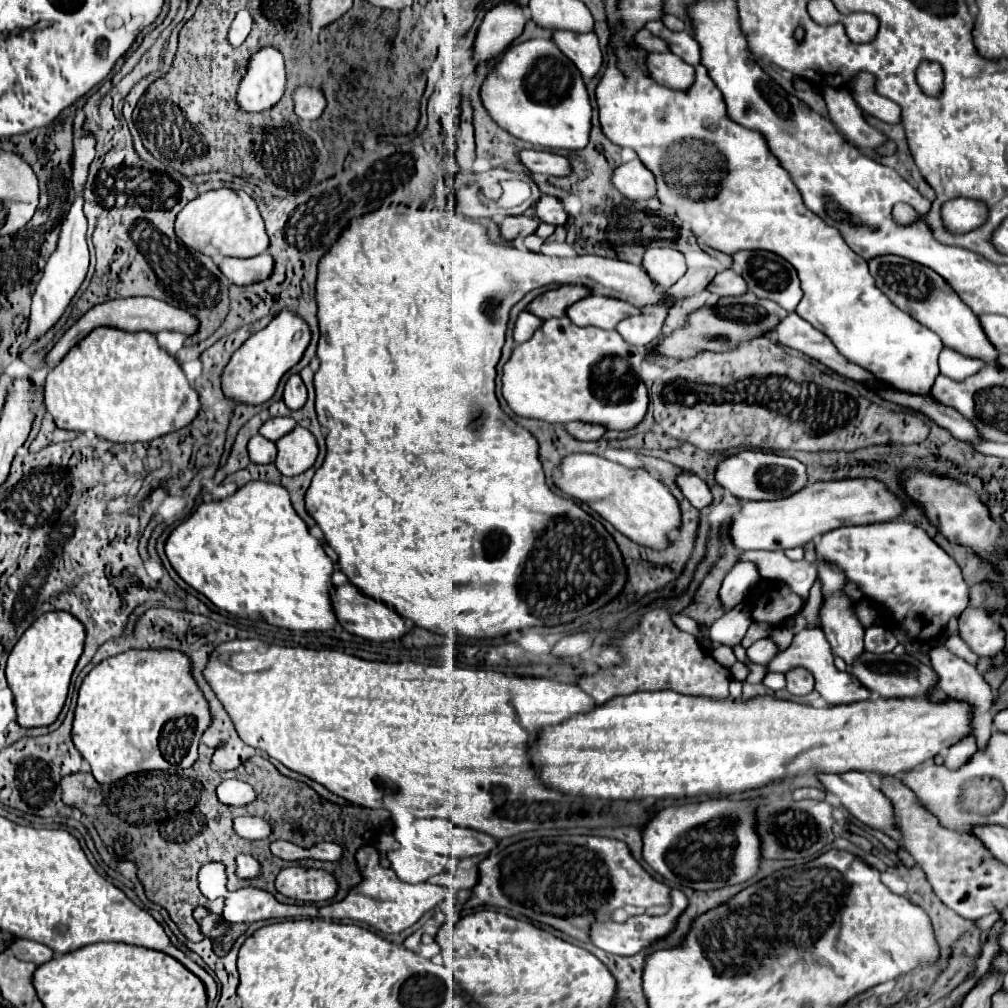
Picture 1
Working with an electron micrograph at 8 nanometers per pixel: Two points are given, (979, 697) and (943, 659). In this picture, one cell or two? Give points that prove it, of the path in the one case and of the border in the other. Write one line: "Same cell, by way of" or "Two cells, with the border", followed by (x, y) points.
Same cell, by way of (962, 679)

